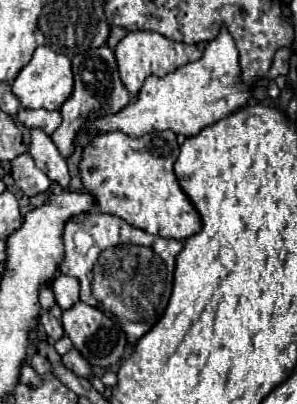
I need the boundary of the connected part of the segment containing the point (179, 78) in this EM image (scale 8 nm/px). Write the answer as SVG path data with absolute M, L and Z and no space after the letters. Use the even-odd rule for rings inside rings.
M222 28L220 34L206 44L200 60L184 64L164 76L148 76L136 98L126 108L116 114L88 118L84 124L84 132L106 134L112 130L120 130L132 138L140 138L152 130L172 130L184 136L198 136L204 128L246 106L252 100L254 88L256 84L246 84L242 80L234 38L226 28Z

